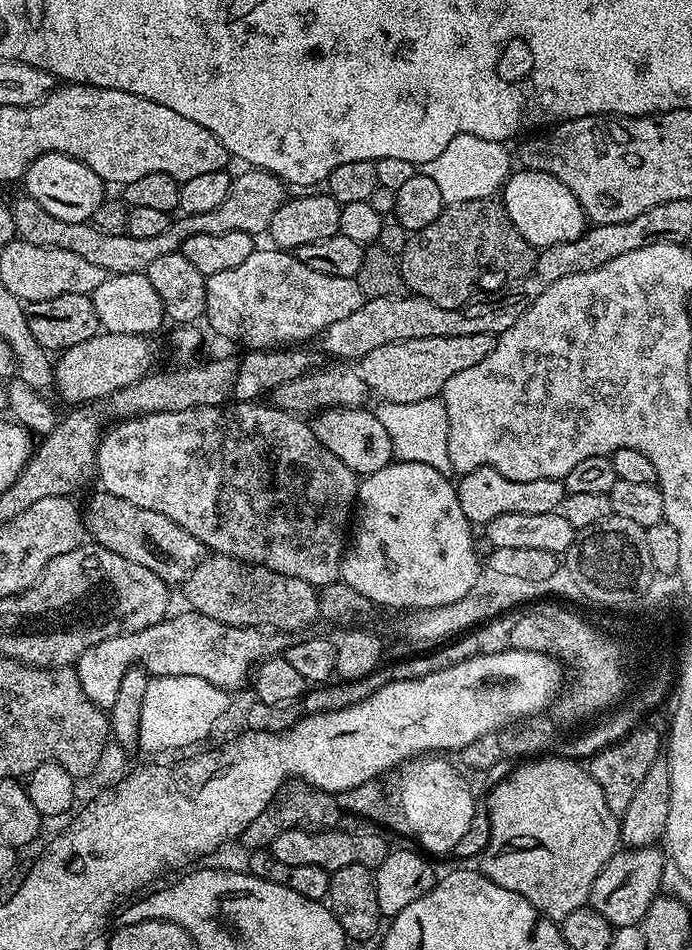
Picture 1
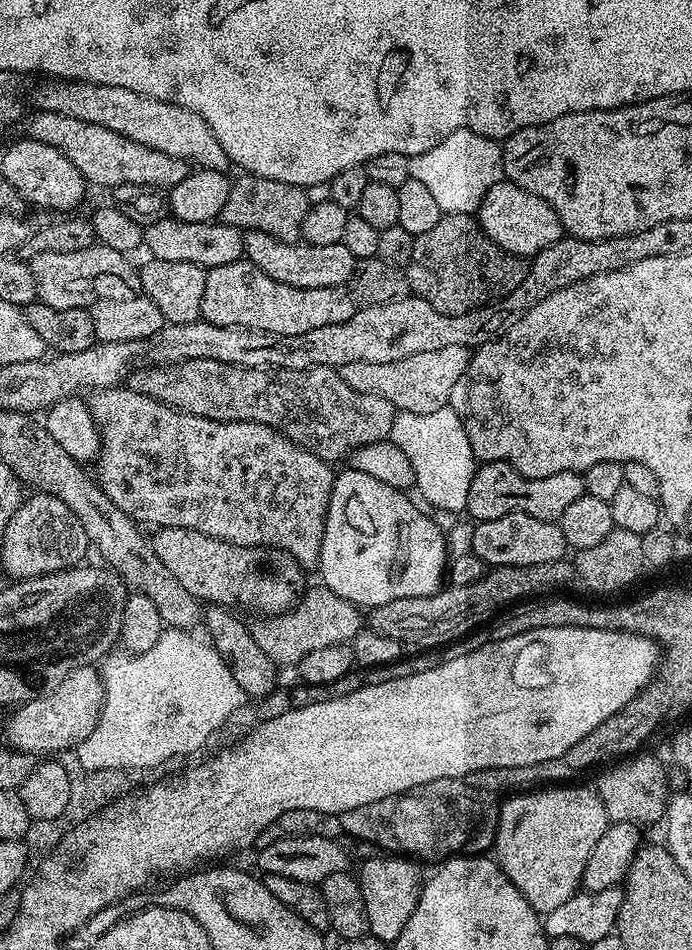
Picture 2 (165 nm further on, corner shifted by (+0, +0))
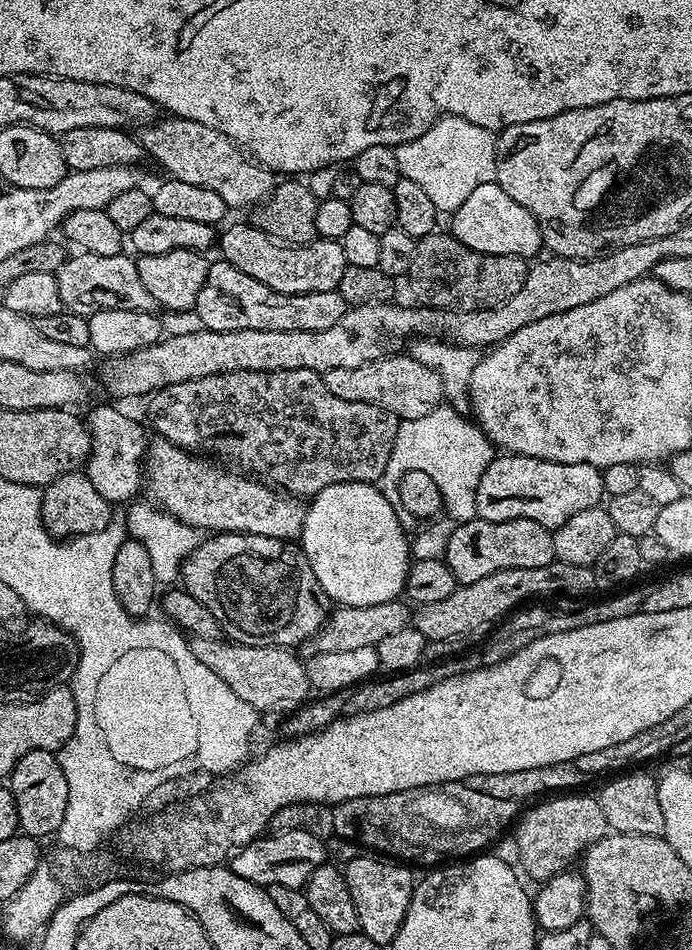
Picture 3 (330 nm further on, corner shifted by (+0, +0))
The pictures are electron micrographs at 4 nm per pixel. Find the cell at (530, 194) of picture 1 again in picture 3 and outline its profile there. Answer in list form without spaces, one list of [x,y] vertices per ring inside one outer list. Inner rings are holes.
[[[498,183],[478,186],[458,206],[455,212],[451,213],[452,228],[451,235],[458,238],[470,250],[478,250],[482,254],[510,254],[511,256],[522,256],[532,258],[536,251],[541,251],[542,241],[540,239],[540,221],[526,210],[526,206],[518,206],[506,190]]]

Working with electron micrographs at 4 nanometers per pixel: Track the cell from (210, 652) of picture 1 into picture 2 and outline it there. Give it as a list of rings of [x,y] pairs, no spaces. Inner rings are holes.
[[[91,664],[68,672],[52,692],[19,705],[8,720],[7,743],[18,752],[37,754],[60,754],[75,749],[98,726],[100,711],[104,705],[104,681],[101,673]]]

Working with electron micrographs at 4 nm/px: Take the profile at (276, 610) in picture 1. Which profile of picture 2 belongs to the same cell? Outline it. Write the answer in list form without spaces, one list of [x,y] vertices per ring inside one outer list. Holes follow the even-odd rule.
[[[309,587],[289,612],[284,612],[281,616],[257,619],[257,624],[251,625],[252,637],[254,642],[258,642],[262,654],[266,654],[266,658],[273,660],[277,666],[284,664],[296,666],[313,650],[351,642],[362,631],[362,612],[361,616],[360,612],[361,609],[357,605],[334,594],[329,588]]]

